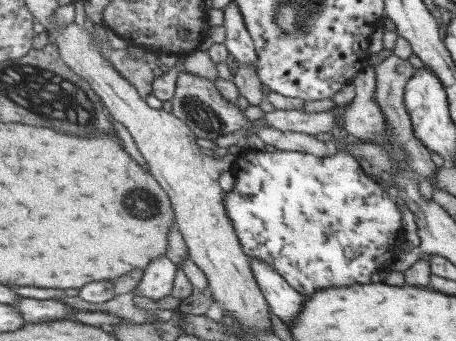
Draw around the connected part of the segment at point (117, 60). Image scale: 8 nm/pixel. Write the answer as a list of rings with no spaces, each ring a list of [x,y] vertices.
[[[127,48],[125,50],[114,50],[110,55],[110,64],[131,84],[135,85],[141,93],[143,99],[153,94],[153,74],[154,64],[149,64],[144,61],[134,60]]]

